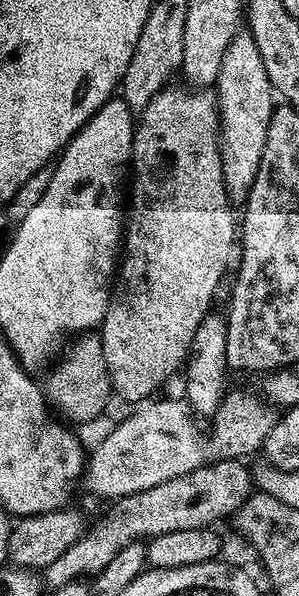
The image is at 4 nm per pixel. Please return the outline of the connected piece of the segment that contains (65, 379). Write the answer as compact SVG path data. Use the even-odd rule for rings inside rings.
M85 333L73 338L63 354L51 364L48 373L49 375L42 379L44 398L48 400L51 410L59 413L65 420L73 419L68 421L79 425L109 410L108 398L113 398L114 392L99 334Z

